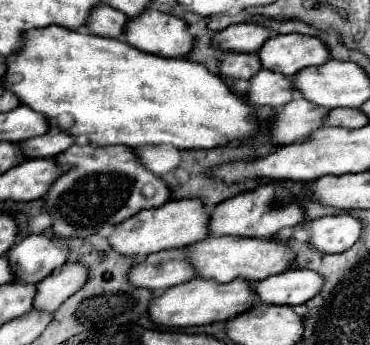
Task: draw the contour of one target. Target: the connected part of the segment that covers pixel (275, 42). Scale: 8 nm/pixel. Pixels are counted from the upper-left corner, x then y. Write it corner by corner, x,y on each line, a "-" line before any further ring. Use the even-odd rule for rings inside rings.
297,33
269,37
257,55
263,69
281,73
285,77
293,77
299,73
299,69
311,65
323,65
329,59
327,49
323,49
323,43
317,37

